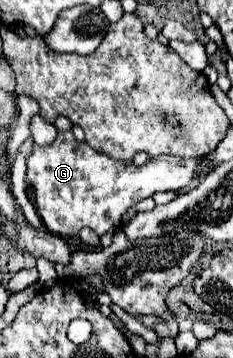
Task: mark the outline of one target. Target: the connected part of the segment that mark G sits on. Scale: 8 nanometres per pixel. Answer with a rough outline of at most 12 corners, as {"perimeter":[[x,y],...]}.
{"perimeter":[[71,131],[33,147],[27,181],[51,233],[105,235],[131,205],[185,189],[203,159],[115,161]]}

